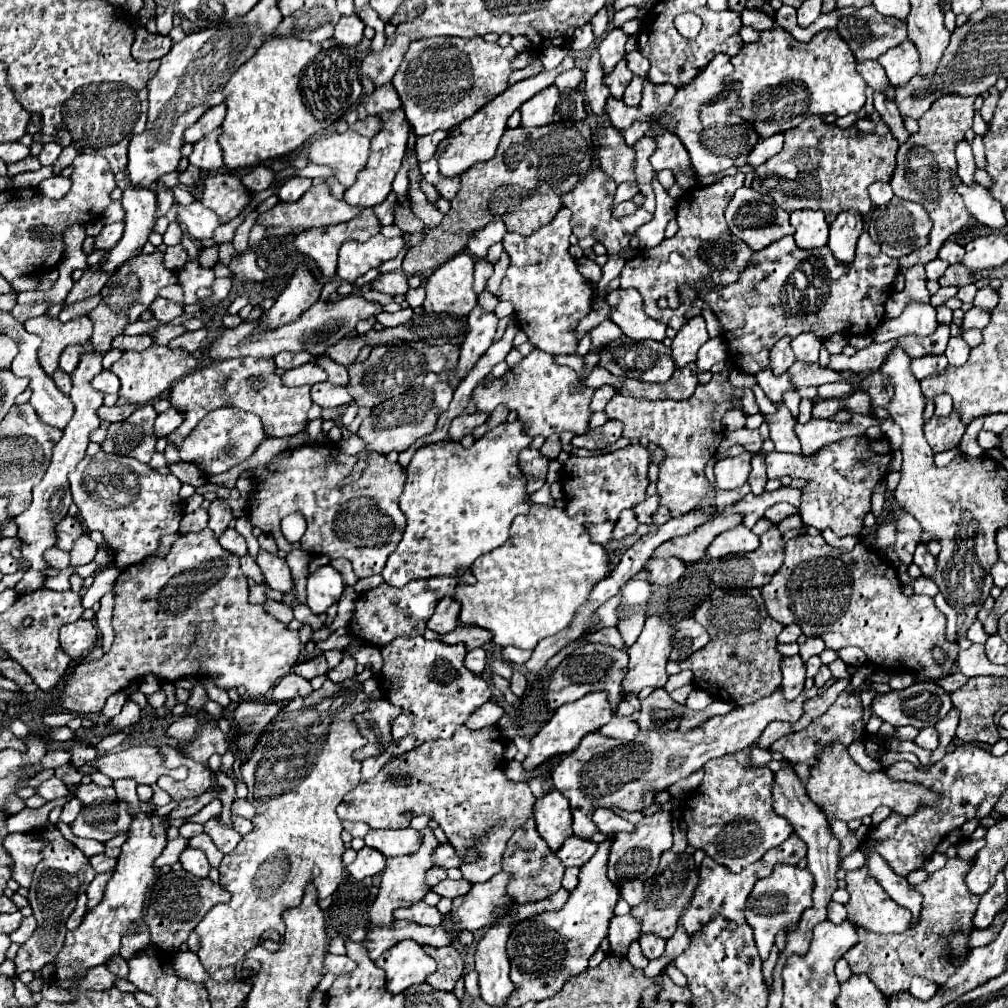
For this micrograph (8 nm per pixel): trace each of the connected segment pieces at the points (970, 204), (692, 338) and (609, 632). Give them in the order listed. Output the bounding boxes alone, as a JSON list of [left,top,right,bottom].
[[955,176,1007,230],[671,316,709,366],[581,627,627,649]]

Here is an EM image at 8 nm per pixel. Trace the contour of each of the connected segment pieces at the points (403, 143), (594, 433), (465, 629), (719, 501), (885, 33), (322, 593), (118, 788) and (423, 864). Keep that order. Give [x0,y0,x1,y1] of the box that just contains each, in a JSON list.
[[343,108,411,208],[573,420,623,450],[441,626,491,650],[715,484,751,510],[837,4,907,62],[307,566,345,614],[113,778,139,812],[371,828,439,926]]

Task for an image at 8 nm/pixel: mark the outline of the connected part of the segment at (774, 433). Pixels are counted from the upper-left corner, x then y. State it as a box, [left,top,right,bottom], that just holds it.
[765,402,801,454]

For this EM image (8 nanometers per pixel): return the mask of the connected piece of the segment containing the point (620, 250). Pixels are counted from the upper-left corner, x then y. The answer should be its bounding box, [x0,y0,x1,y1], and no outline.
[563,168,653,260]

